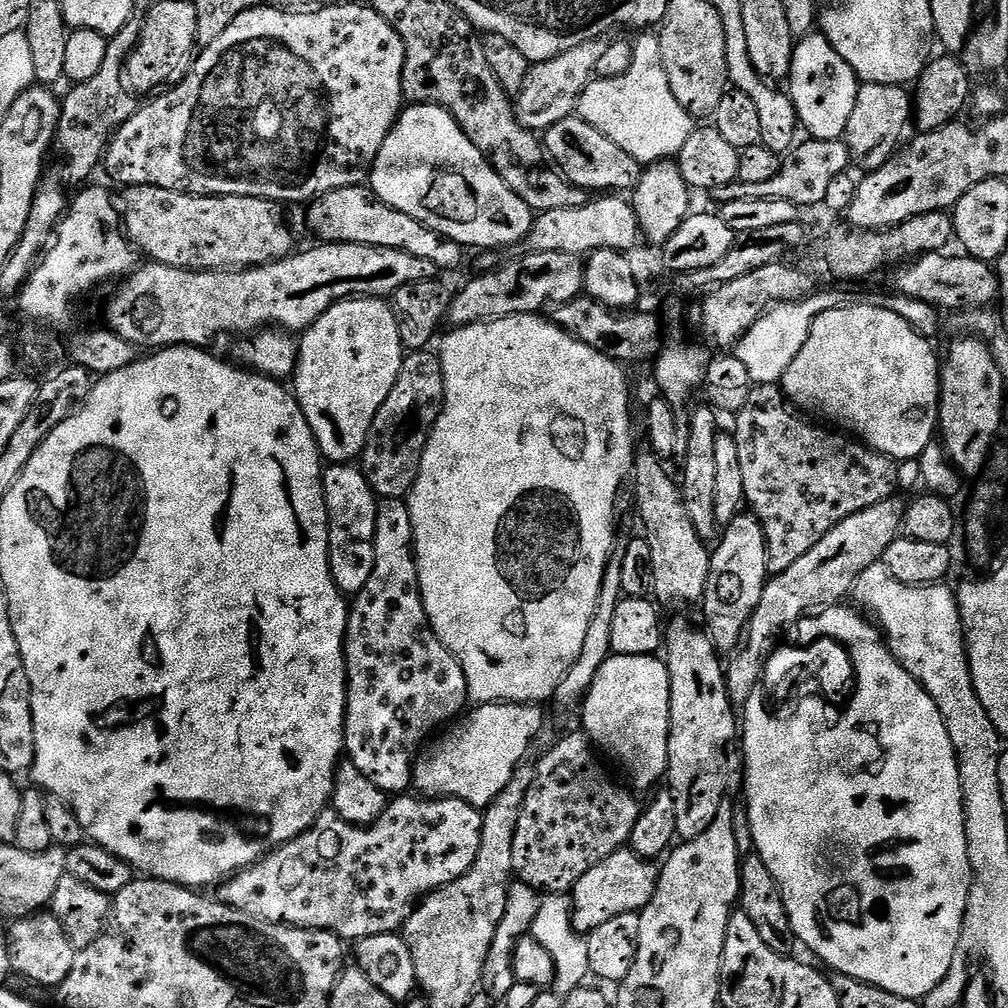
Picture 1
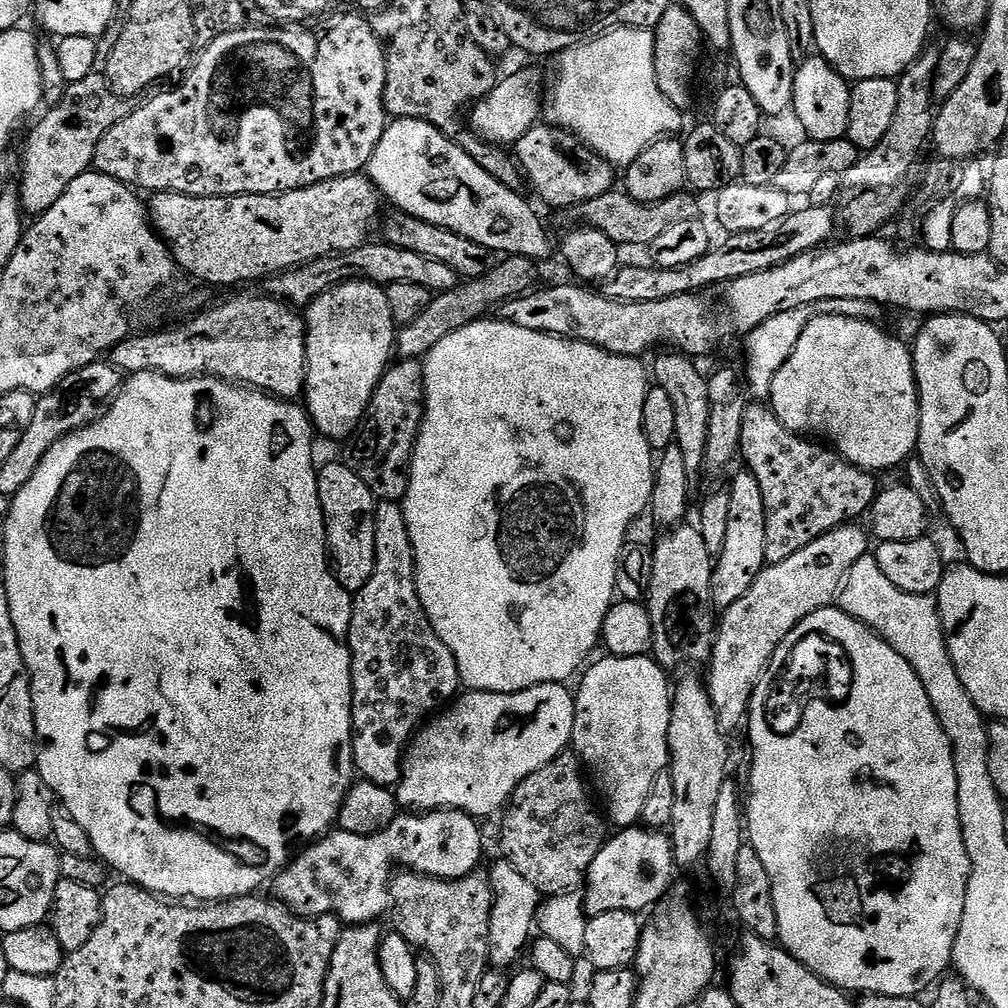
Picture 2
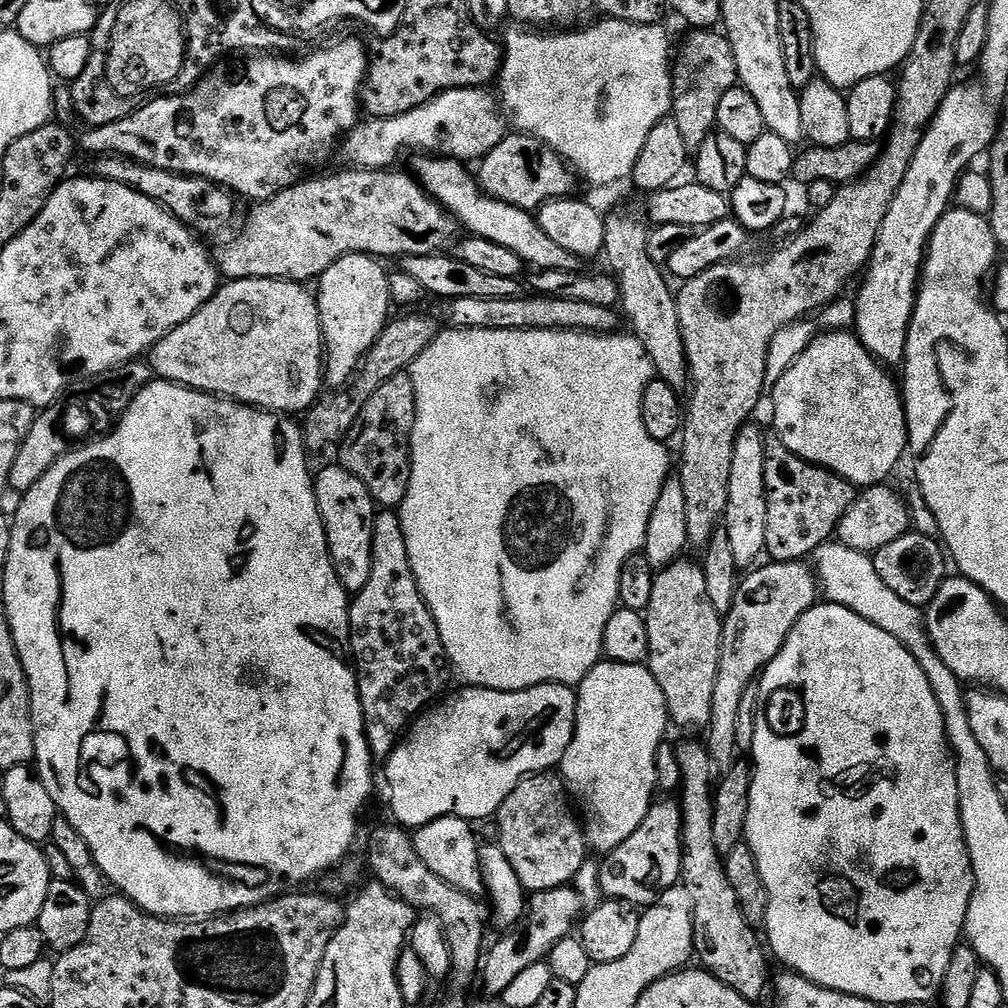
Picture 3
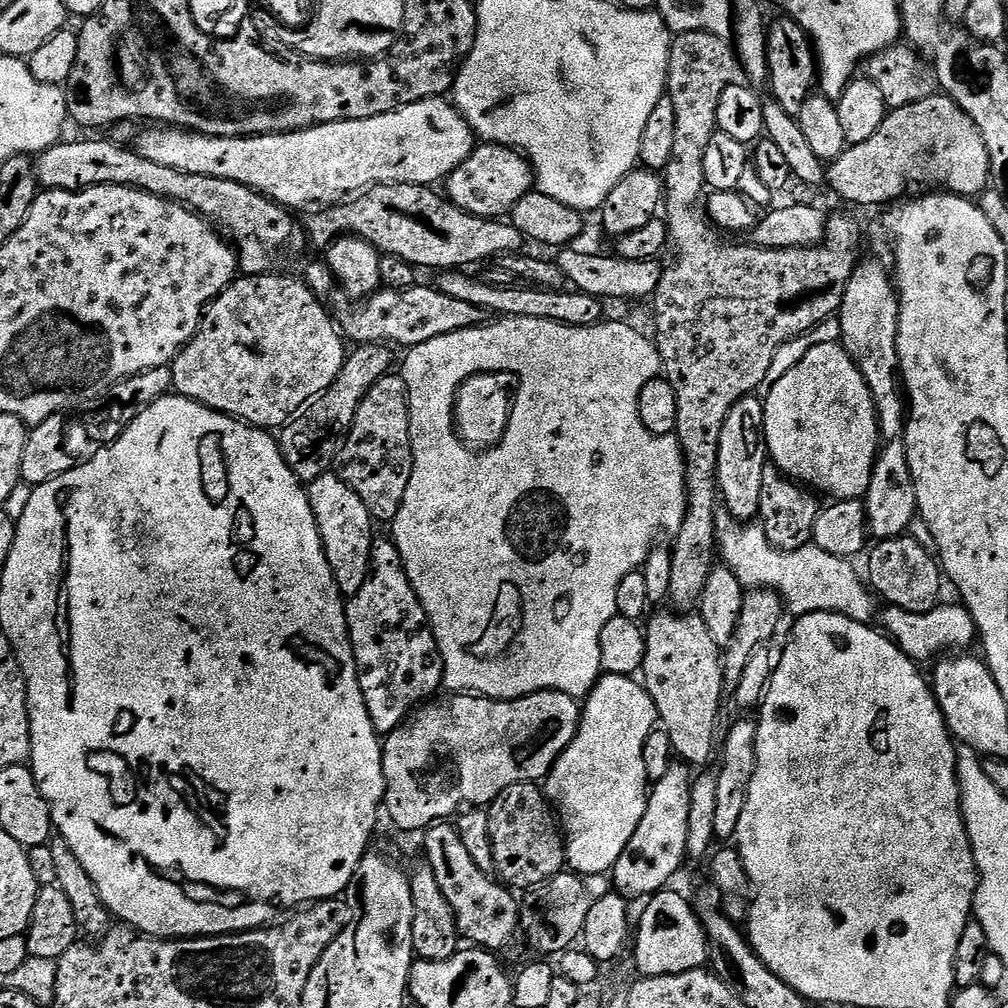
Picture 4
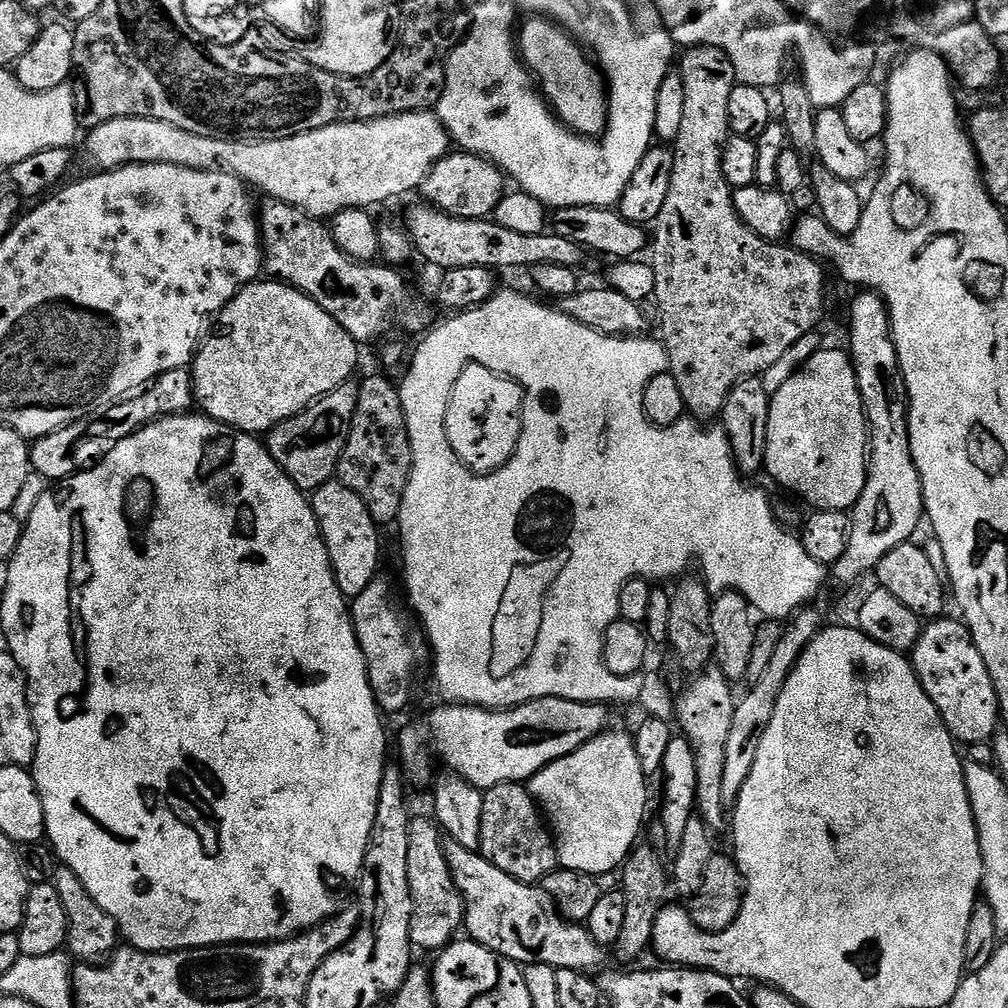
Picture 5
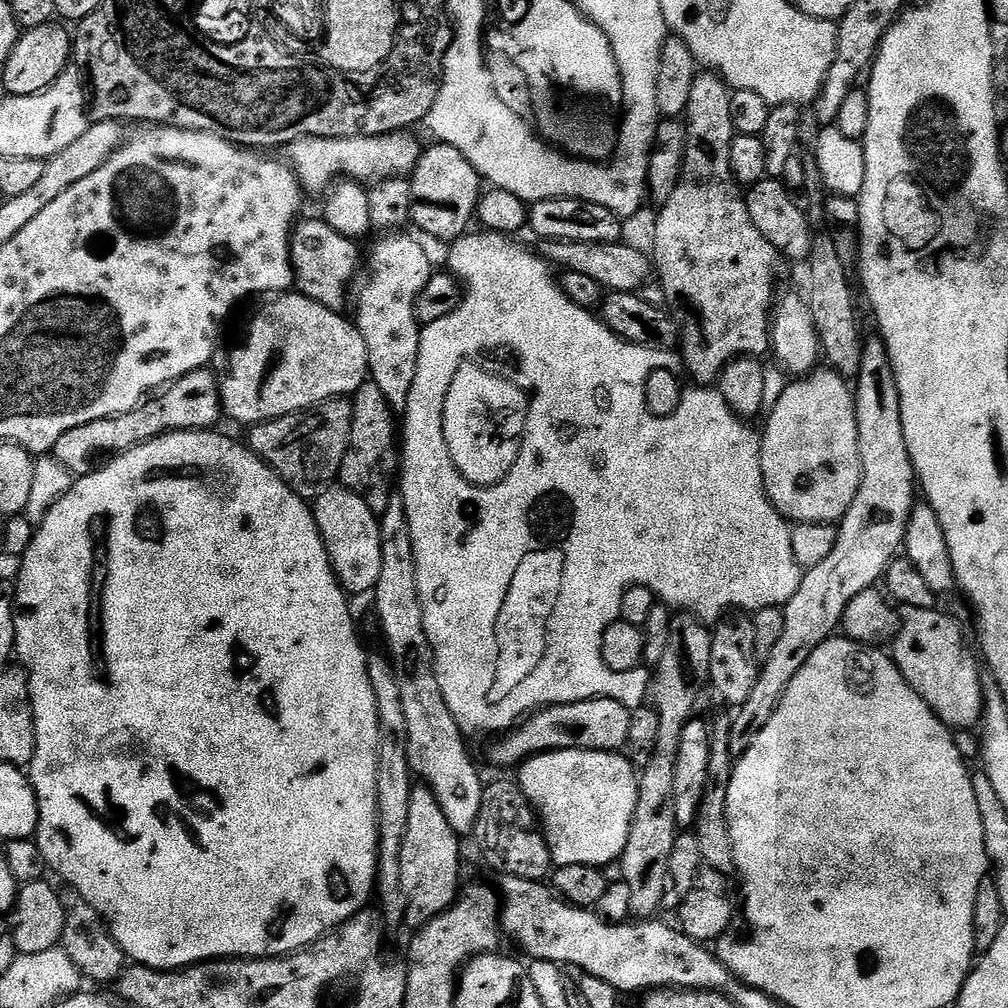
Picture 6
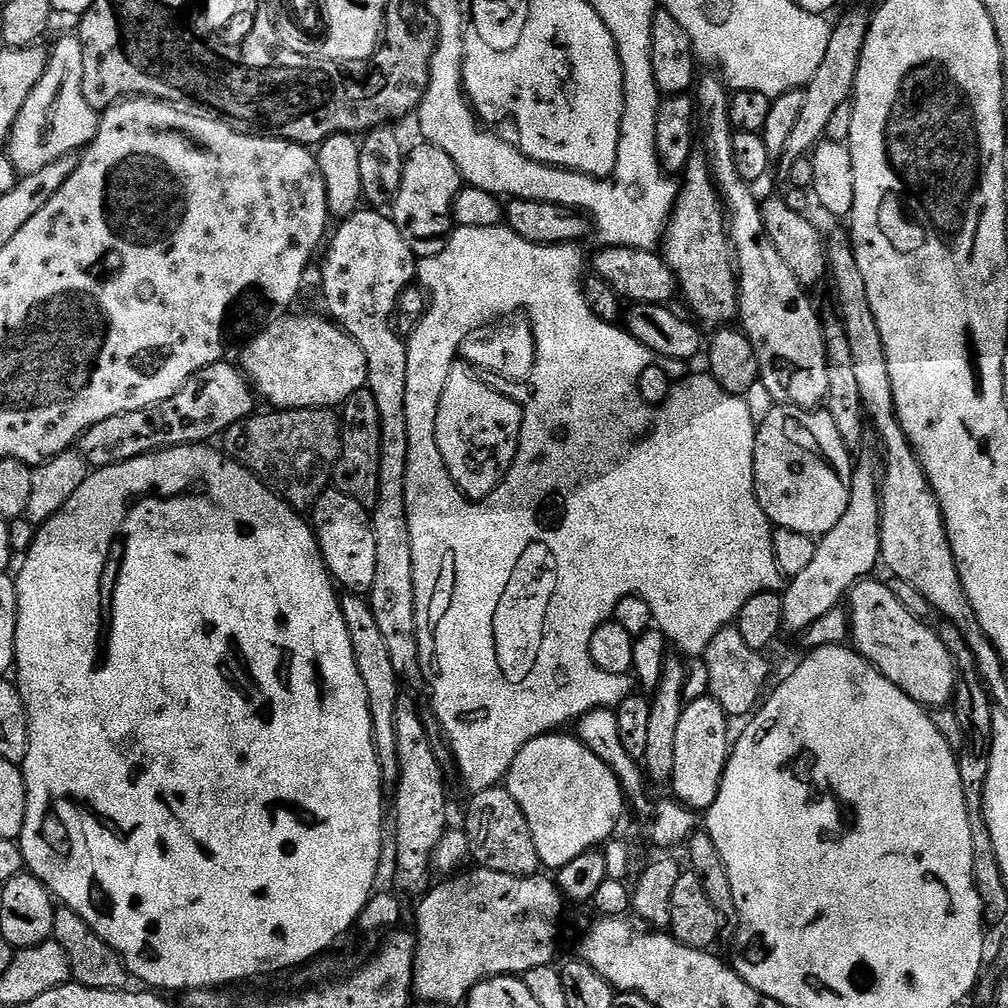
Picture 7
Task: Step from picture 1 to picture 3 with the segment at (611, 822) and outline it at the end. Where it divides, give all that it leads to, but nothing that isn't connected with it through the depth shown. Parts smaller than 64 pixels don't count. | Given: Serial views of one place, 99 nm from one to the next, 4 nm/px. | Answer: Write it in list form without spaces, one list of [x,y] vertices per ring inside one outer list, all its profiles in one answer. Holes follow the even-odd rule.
[[[555,771],[538,772],[518,782],[510,790],[510,798],[502,802],[494,823],[500,831],[499,846],[510,866],[514,866],[514,874],[518,874],[525,893],[567,888],[589,863],[590,849],[581,817],[563,779]]]

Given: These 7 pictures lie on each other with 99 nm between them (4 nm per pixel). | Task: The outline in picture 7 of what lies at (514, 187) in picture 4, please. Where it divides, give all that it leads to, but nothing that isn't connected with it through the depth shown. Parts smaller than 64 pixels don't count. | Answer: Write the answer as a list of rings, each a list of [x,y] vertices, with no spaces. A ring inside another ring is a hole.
[[[420,142],[420,145],[413,152],[411,149],[407,153],[404,169],[402,170],[402,182],[398,186],[396,199],[390,205],[390,215],[392,221],[398,226],[402,238],[406,238],[410,250],[417,258],[436,256],[443,250],[446,237],[454,228],[452,203],[456,201],[456,195],[460,193],[461,187],[462,177],[460,171],[454,166],[450,154],[446,154],[446,150],[427,142]]]

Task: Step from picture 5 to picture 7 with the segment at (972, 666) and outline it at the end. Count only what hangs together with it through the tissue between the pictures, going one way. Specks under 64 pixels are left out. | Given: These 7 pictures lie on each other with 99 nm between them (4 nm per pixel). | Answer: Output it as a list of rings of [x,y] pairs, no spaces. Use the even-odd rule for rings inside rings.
[[[876,578],[861,580],[846,597],[846,611],[850,617],[851,647],[859,652],[863,660],[868,660],[883,676],[890,678],[890,682],[894,682],[894,686],[898,686],[902,694],[906,694],[925,708],[935,710],[951,705],[956,695],[958,673],[950,650],[942,642],[939,631],[935,627],[927,628],[921,617],[906,610],[906,606],[898,602],[887,583],[879,584]]]

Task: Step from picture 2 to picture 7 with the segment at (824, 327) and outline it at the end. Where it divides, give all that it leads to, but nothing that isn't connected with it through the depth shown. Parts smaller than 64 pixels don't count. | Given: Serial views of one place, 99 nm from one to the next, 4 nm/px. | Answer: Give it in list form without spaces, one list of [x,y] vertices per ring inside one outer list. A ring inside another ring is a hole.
[[[772,406],[764,420],[762,416],[759,421],[754,446],[754,486],[766,518],[776,528],[794,530],[813,538],[834,530],[842,514],[846,514],[846,506],[850,506],[853,471],[853,453],[849,452],[846,442],[842,442],[842,434],[838,434],[838,426],[827,410]]]

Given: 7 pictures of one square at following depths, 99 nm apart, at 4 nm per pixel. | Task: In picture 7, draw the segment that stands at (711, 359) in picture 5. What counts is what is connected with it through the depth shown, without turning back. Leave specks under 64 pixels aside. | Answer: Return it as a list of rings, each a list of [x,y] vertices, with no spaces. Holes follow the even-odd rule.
[[[693,155],[682,173],[682,179],[684,184],[682,180],[672,217],[662,237],[662,255],[676,276],[679,295],[684,295],[685,302],[692,307],[691,315],[705,329],[715,330],[731,325],[740,310],[738,273],[729,239],[729,225],[720,193],[713,183],[709,161],[703,155]]]

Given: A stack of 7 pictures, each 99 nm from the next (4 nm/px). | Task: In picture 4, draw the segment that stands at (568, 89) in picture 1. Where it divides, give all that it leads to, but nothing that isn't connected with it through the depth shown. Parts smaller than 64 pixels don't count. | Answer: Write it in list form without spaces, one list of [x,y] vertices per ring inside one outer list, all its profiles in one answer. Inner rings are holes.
[[[431,96],[428,100],[419,100],[410,106],[402,106],[393,112],[378,114],[374,118],[362,118],[359,122],[339,120],[329,124],[317,124],[311,128],[302,128],[299,132],[272,132],[268,136],[202,136],[193,134],[188,130],[181,130],[175,126],[169,127],[167,130],[161,130],[156,126],[151,128],[154,129],[150,132],[142,133],[141,136],[139,133],[134,140],[135,150],[142,158],[150,158],[150,162],[158,162],[158,166],[170,166],[170,170],[182,170],[186,174],[202,174],[206,178],[222,178],[230,182],[245,184],[247,188],[256,189],[263,196],[267,196],[268,199],[284,205],[289,210],[304,208],[307,204],[316,204],[312,206],[336,206],[349,199],[353,194],[359,194],[367,189],[375,188],[378,184],[439,185],[439,180],[440,183],[447,181],[448,175],[458,166],[462,166],[462,162],[466,162],[466,158],[470,158],[472,149],[477,147],[478,144],[477,137],[474,135],[471,125],[468,124],[468,119],[460,113],[451,99],[444,96]]]

